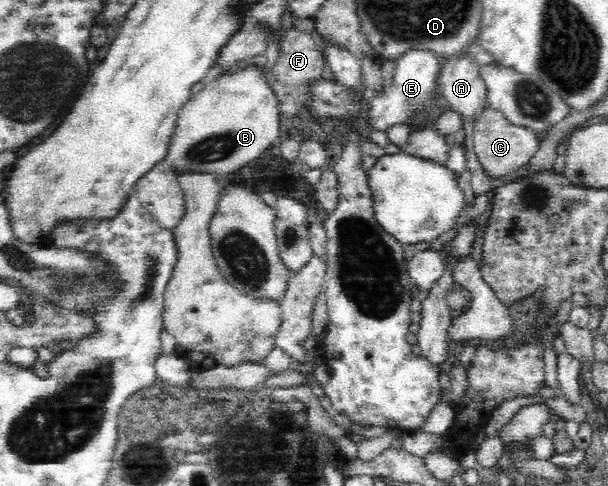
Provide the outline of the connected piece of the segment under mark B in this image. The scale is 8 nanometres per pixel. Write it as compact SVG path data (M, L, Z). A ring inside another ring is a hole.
M256 65L238 67L233 71L222 73L203 86L203 89L194 94L182 106L176 120L176 132L170 140L168 154L164 156L163 167L172 171L198 171L200 173L213 173L222 178L222 174L236 172L250 164L252 160L260 158L264 152L272 150L276 140L280 138L280 107L278 97L270 83L264 77L264 68L258 69Z

